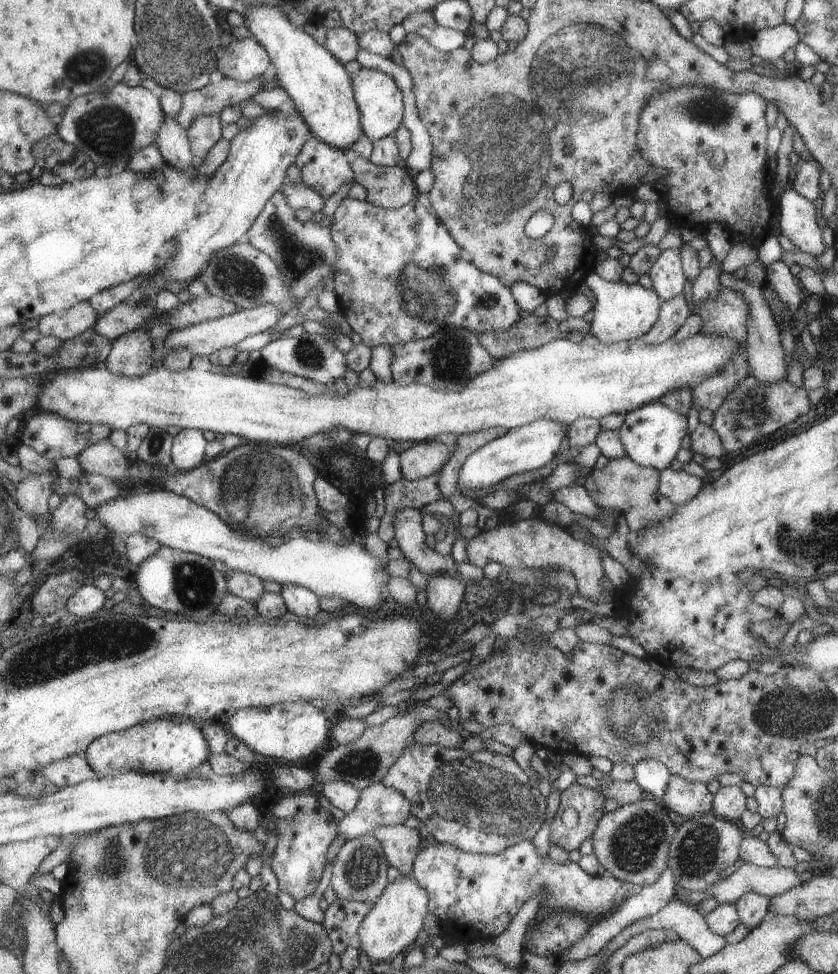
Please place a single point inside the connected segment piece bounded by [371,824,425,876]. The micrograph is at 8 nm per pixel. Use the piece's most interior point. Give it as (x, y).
(401, 844)

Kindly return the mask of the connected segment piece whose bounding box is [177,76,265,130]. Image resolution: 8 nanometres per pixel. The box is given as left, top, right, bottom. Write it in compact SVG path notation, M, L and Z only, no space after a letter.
M217 77L207 87L183 94L184 106L177 120L185 130L201 116L220 114L232 105L241 105L244 100L259 94L265 88L265 78L251 82L239 82L229 77Z

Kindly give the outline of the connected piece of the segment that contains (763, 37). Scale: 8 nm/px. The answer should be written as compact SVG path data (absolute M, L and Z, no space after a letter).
M782 23L772 28L763 28L755 32L747 41L753 55L765 61L775 61L789 48L794 48L799 42L797 32L793 26Z

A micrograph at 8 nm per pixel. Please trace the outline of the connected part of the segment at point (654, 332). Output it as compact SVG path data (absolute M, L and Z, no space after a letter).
M679 294L670 300L663 302L662 308L658 311L658 320L654 327L641 337L643 344L661 344L670 339L675 332L679 331L679 326L690 316L687 300L683 294Z

